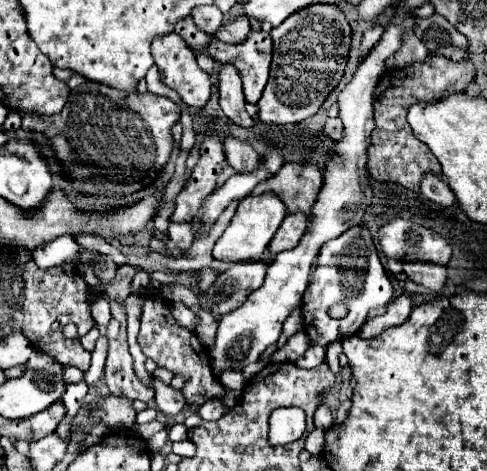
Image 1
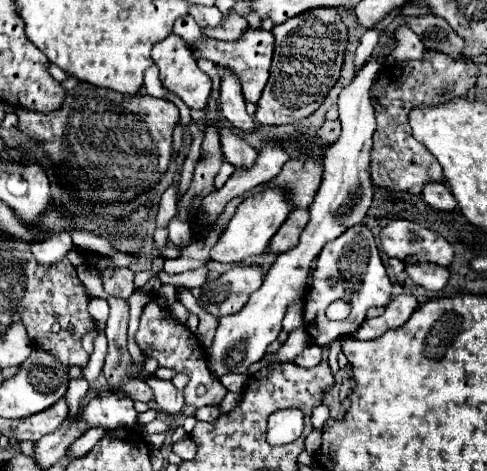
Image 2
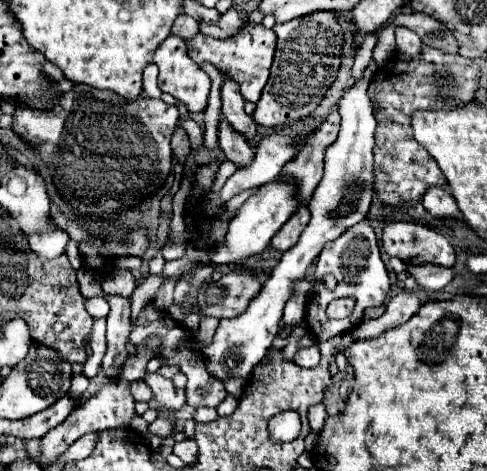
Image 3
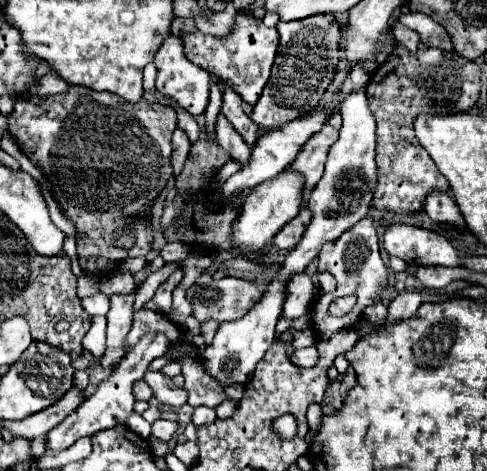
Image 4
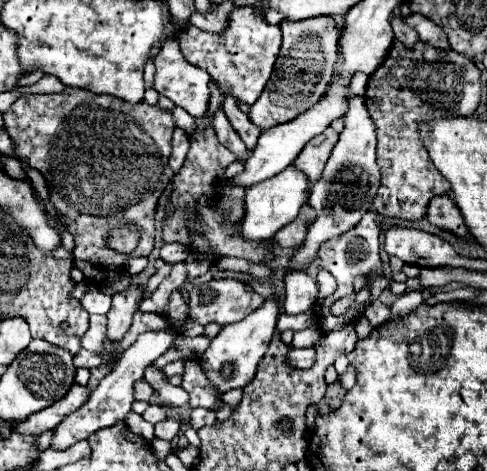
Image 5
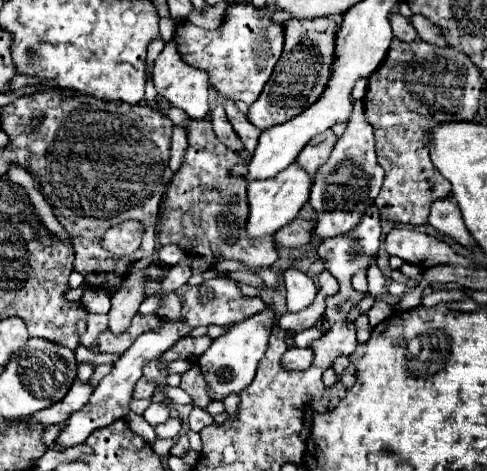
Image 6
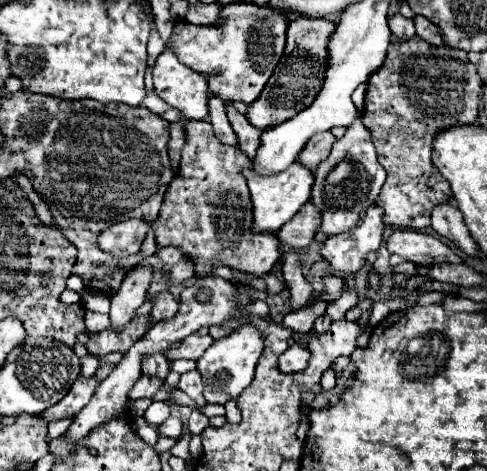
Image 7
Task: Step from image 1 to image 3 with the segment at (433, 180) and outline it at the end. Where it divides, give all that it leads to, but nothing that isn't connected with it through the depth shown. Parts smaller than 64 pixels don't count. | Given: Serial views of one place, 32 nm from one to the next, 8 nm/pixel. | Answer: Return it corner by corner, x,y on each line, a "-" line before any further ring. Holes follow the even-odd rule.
428,188
428,192
424,192
424,208
432,214
432,216
454,216
454,218
462,218
462,214
456,208
456,200
452,200
452,194
446,188

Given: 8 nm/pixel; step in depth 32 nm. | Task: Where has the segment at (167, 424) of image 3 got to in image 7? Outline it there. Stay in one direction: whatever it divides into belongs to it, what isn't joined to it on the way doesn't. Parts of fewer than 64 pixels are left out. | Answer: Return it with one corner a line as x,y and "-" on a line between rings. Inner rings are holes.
170,416
164,424
158,426
158,434
166,438
180,438
182,434
182,420
178,416

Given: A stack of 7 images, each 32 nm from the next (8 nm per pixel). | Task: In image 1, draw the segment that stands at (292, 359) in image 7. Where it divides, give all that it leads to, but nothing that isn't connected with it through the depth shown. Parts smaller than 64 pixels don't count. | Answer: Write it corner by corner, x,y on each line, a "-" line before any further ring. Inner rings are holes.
310,346
304,352
304,356
300,356
296,360
296,366
300,366
300,368
316,368
316,366
320,366
324,362
324,356
326,356
326,348
322,348
322,346

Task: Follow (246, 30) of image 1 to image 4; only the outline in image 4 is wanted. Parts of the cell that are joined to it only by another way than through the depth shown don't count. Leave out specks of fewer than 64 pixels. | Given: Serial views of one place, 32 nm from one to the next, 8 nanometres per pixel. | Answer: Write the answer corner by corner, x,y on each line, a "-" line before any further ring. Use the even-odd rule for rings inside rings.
230,2
226,6
226,10
216,12
216,16
212,20
208,20
204,16
194,16
194,22
200,32
222,38
222,36
228,36
228,32
232,32
232,28
236,26
236,16
238,16
238,8

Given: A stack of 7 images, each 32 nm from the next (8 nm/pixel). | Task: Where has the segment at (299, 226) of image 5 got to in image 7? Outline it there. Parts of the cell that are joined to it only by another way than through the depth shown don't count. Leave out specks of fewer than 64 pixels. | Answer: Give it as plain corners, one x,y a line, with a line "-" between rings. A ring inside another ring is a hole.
308,202
288,224
284,224
284,228
280,228
276,236
280,244
300,250
300,248
306,248
314,240
318,226
320,226
320,212
316,210
312,202

